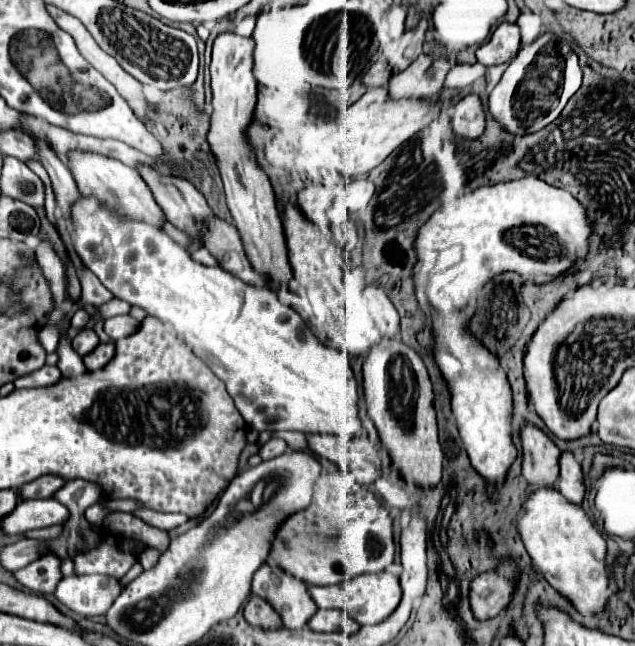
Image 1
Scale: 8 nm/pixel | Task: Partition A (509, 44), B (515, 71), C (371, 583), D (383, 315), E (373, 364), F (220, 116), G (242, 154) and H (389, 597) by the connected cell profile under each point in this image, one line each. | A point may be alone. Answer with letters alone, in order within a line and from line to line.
A
B
C H
D
E
F G

